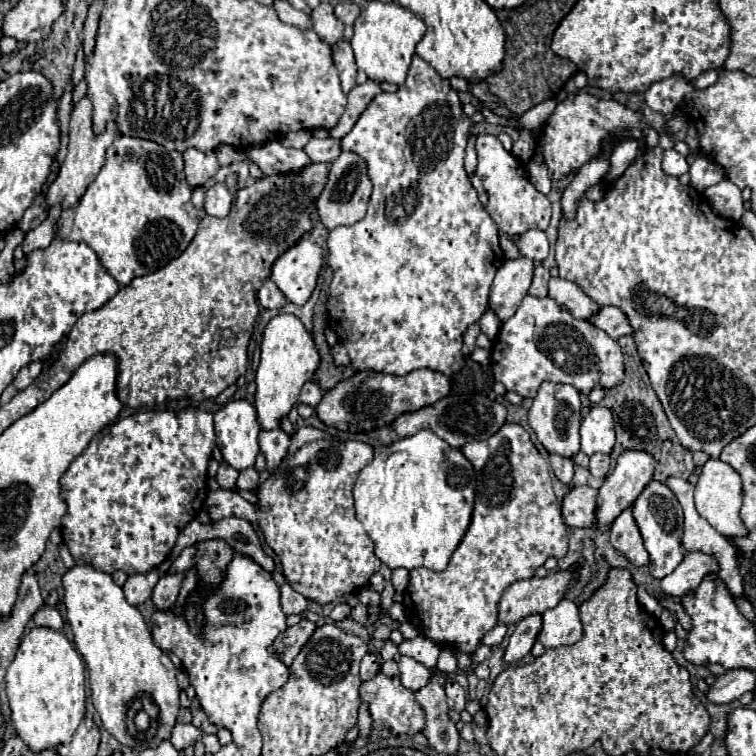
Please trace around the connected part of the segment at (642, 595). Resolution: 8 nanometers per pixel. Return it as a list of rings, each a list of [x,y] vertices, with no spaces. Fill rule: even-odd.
[[[640,586],[640,588],[638,588],[638,602],[640,602],[640,604],[642,604],[650,614],[654,614],[656,618],[658,618],[658,616],[662,614],[662,610],[664,610],[664,608],[662,608],[662,604],[660,604],[654,596],[650,596],[650,594],[646,592],[646,588],[644,588],[644,586]]]

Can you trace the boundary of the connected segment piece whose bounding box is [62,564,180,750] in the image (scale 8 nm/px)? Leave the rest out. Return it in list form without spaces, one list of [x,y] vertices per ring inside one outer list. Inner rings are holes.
[[[84,564],[84,566],[74,566],[66,572],[66,576],[62,578],[64,582],[64,604],[66,604],[66,616],[68,616],[68,622],[72,626],[72,632],[74,632],[74,644],[76,644],[76,650],[84,656],[84,662],[86,662],[86,670],[88,670],[88,678],[90,678],[90,690],[92,690],[92,702],[94,702],[94,708],[96,712],[100,714],[102,718],[102,724],[104,728],[124,746],[130,746],[130,748],[150,748],[150,746],[158,746],[160,742],[168,740],[170,734],[172,734],[172,728],[176,724],[176,716],[178,716],[178,710],[180,710],[180,702],[178,702],[178,694],[180,694],[180,688],[178,688],[178,682],[176,682],[176,666],[172,664],[172,660],[152,642],[152,634],[142,618],[142,614],[138,612],[136,606],[130,606],[124,598],[124,592],[120,586],[114,584],[112,576],[110,574],[104,574],[104,572],[98,572],[94,570],[90,564]],[[144,702],[152,702],[152,704],[158,704],[158,716],[156,716],[156,724],[152,724],[148,728],[148,732],[132,732],[132,728],[128,726],[128,714],[136,714],[138,710],[144,710]]]

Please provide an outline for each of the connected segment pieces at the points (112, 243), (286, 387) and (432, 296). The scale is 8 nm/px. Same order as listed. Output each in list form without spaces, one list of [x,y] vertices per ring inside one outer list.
[[[118,136],[106,150],[106,164],[96,180],[88,186],[82,200],[62,212],[56,236],[86,242],[98,254],[108,272],[120,282],[120,286],[126,286],[134,276],[156,272],[188,248],[198,228],[196,208],[190,204],[190,196],[192,188],[184,178],[184,160],[180,152],[164,150],[150,140]]]
[[[278,314],[268,322],[260,348],[262,348],[262,354],[260,354],[260,364],[254,378],[256,382],[254,406],[256,406],[258,422],[262,430],[274,430],[280,426],[280,420],[298,402],[298,394],[302,386],[308,380],[312,380],[320,364],[320,356],[312,336],[306,332],[304,324],[292,314]]]
[[[414,56],[412,64],[410,64],[408,78],[398,88],[398,92],[378,94],[370,102],[366,112],[358,118],[354,128],[342,138],[342,150],[352,150],[366,160],[368,174],[370,174],[372,186],[374,186],[366,216],[352,226],[336,226],[334,230],[330,230],[330,236],[328,236],[328,266],[334,272],[332,282],[330,282],[328,302],[326,302],[328,326],[336,332],[340,344],[348,350],[348,356],[352,360],[352,368],[356,372],[376,370],[376,372],[384,372],[384,374],[406,376],[412,370],[430,368],[430,370],[436,370],[436,372],[450,376],[464,366],[464,358],[460,352],[462,334],[466,332],[466,328],[470,324],[478,322],[480,316],[488,310],[490,284],[494,280],[496,270],[504,262],[504,252],[498,244],[498,226],[492,222],[492,218],[488,218],[488,212],[484,210],[482,202],[478,200],[478,192],[470,184],[470,178],[464,170],[464,148],[466,148],[466,142],[470,136],[470,126],[472,126],[472,120],[462,110],[458,90],[454,90],[450,86],[450,82],[446,78],[442,78],[426,60],[422,60],[420,56]]]

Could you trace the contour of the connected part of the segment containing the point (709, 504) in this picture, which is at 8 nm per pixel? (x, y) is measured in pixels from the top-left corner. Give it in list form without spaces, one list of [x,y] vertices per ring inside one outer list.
[[[710,458],[702,466],[702,472],[698,476],[694,500],[696,500],[698,514],[702,518],[706,518],[720,534],[730,536],[730,538],[746,536],[748,534],[744,530],[744,524],[740,522],[740,516],[738,516],[738,510],[742,506],[742,478],[740,478],[740,474],[730,464],[718,460],[718,458]]]

